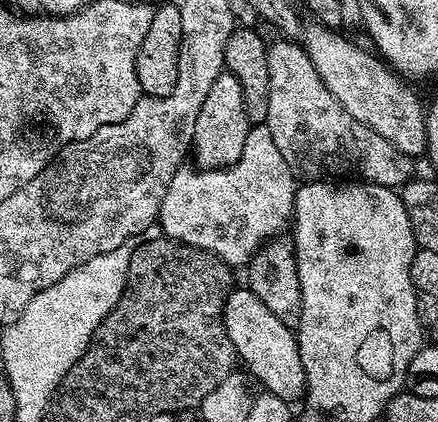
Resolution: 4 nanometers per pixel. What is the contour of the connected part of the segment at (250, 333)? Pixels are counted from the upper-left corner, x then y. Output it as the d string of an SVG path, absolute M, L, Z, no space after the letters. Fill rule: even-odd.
M247 287L234 288L230 293L225 304L225 326L240 364L246 365L244 368L248 376L254 382L257 380L264 392L279 395L279 399L290 403L296 403L297 400L300 402L304 398L305 372L296 332L285 325L283 319L275 319L271 310L259 303L259 299Z

